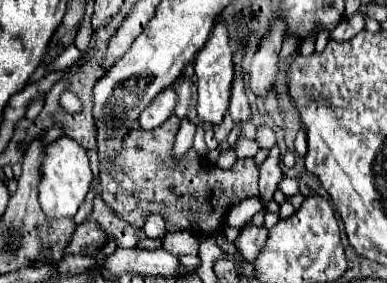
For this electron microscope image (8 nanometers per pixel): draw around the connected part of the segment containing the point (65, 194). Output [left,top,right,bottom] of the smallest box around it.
[39,136,93,218]

